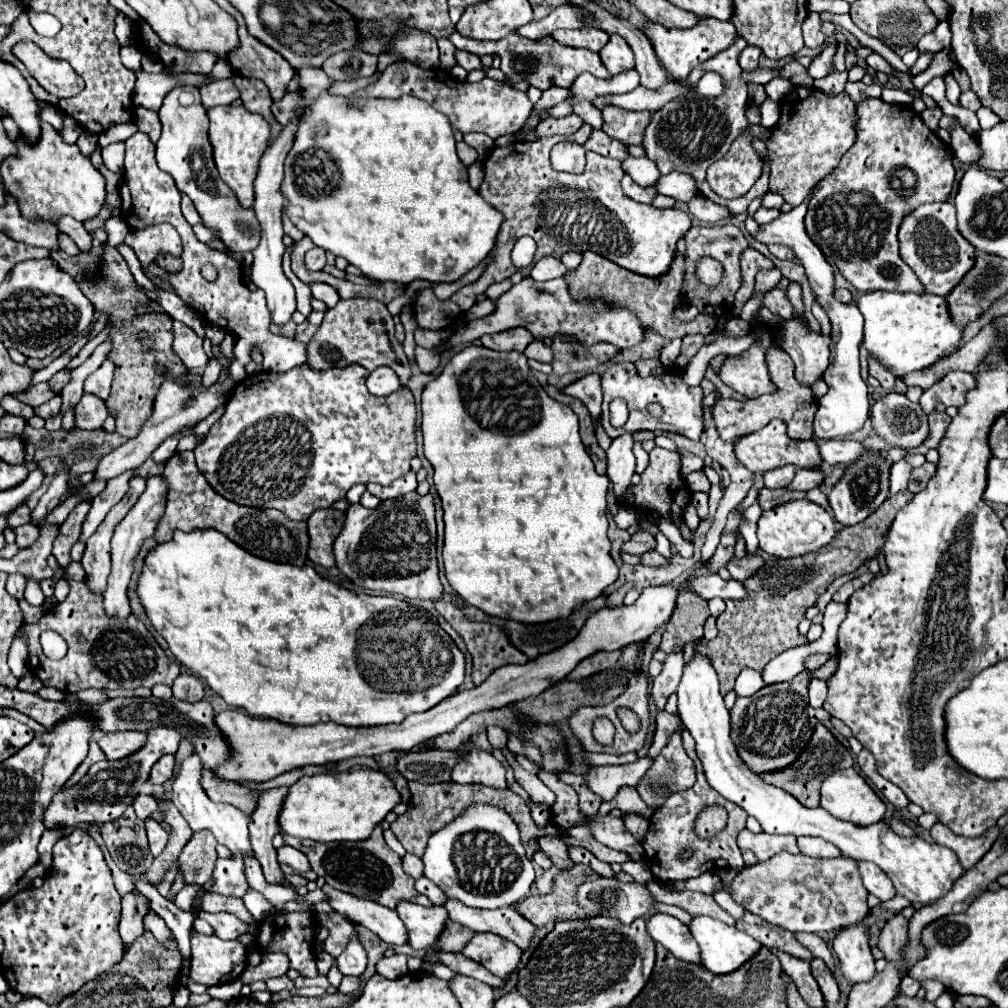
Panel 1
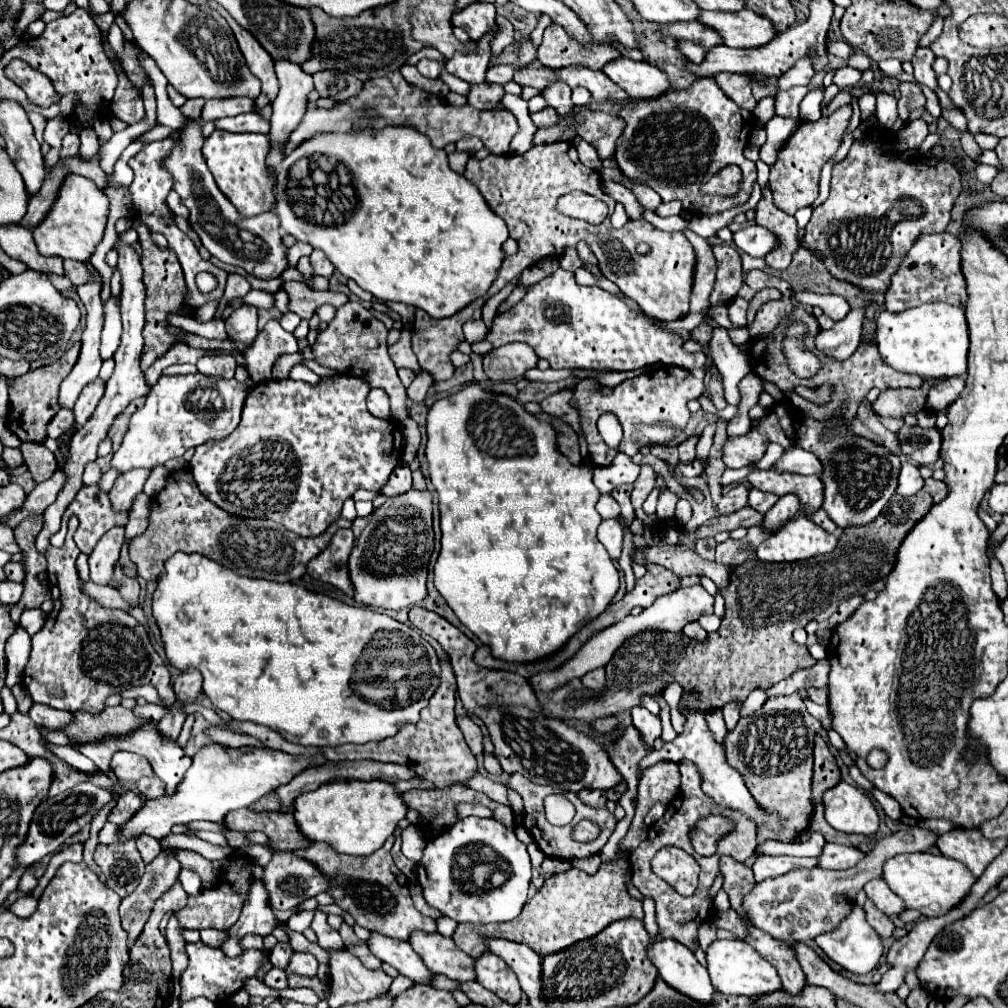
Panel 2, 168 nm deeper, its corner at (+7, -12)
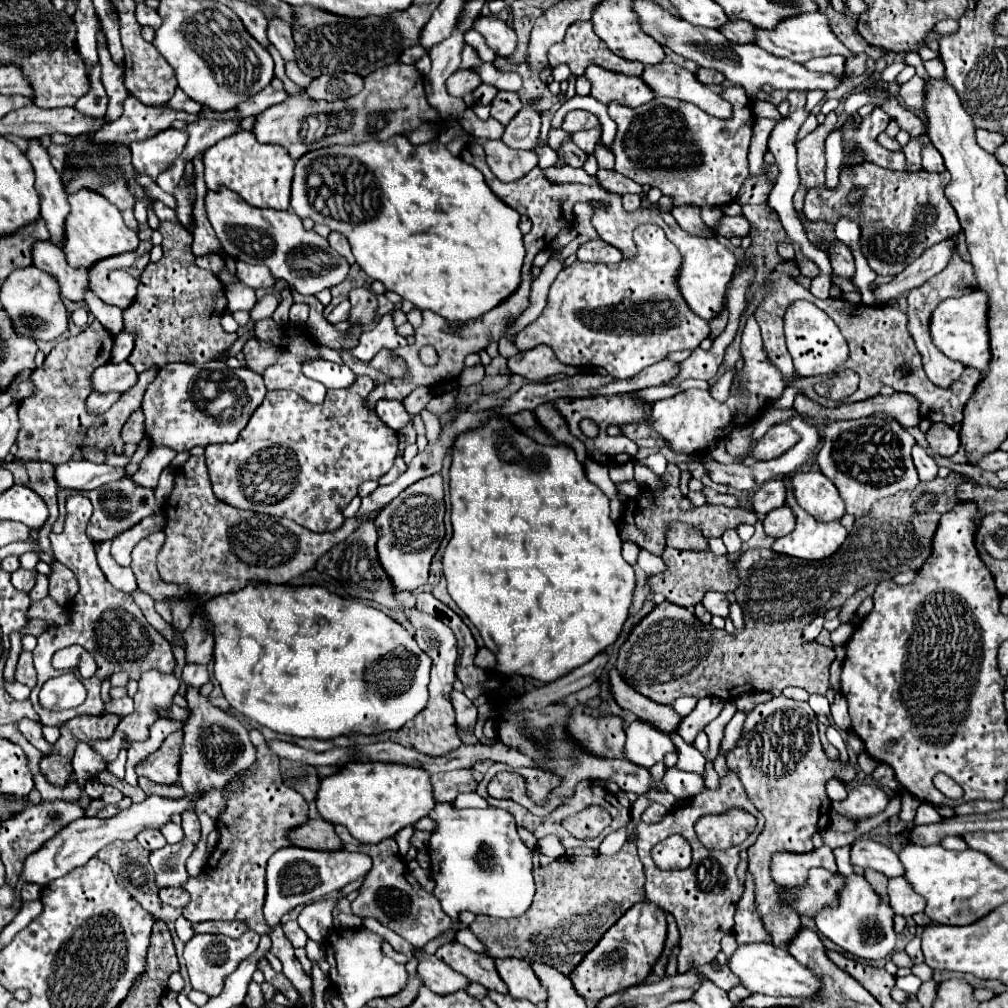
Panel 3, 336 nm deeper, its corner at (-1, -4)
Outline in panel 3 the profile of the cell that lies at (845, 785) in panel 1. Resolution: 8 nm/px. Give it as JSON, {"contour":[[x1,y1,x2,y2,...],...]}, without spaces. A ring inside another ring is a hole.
{"contour":[[861,783,849,791,847,799,835,801,833,809,843,817,859,821,859,819,869,819,879,815,881,811,885,811,887,803,889,797,881,787]]}

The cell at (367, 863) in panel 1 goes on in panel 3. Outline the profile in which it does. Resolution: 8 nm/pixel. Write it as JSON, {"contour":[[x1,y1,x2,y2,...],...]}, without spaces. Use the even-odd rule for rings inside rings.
{"contour":[[335,825,335,831,345,851,359,851,373,859,373,869,365,875,365,881,359,887,357,899,351,903,351,909,357,917,375,917,385,927,393,929,397,935,409,941,413,947,425,947,427,941,431,941,433,937,437,937,439,933,451,927,451,917,441,909,441,903,437,901,437,897,433,893,423,891,423,887,417,881,409,879,407,865,401,859,393,837,375,845,365,845,353,839,349,831,345,831,345,827,341,825]]}

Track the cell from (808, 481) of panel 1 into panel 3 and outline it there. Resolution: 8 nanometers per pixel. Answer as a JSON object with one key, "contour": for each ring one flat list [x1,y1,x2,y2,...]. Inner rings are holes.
{"contour":[[789,505,777,507,773,511,769,511,763,519,763,529,767,535,771,535,773,539,789,535,795,529,795,513]]}

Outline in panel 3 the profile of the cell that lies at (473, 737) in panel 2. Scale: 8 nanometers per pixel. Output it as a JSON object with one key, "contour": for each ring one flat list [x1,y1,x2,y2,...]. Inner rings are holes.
{"contour":[[453,691,453,705,457,711,457,727,463,735,473,735,477,725,477,707,465,697,465,693]]}

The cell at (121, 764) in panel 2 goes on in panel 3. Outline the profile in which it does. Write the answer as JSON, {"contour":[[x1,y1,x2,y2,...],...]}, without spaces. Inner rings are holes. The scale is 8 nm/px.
{"contour":[[183,731,171,733,155,753,147,755,135,767,137,775,149,777,155,783,177,783,181,739,183,739]]}

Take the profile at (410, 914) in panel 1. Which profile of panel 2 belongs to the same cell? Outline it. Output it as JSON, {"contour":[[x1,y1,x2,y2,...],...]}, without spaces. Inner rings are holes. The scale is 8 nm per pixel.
{"contour":[[415,931,409,943,431,973,445,975,453,981,475,981,475,975,473,975,475,959,465,955,453,943,453,939,447,939,439,933]]}

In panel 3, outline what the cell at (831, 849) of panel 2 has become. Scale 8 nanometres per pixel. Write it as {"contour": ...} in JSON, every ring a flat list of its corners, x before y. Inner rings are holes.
{"contour":[[859,839,851,845,851,865,859,867,869,867,875,869,887,877,899,877,903,875,901,861,893,849,887,845,881,845,873,839]]}

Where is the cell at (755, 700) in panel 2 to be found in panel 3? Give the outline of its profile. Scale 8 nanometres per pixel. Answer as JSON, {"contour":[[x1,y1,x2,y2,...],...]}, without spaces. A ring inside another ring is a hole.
{"contour":[[739,711,739,713,733,715,733,719,729,721,729,727,727,727,727,731,725,731,725,737,723,737,723,741,721,741,721,753,727,755,727,751,733,749,733,745,737,743,739,735,741,735,745,717,747,717,747,713,743,713,743,711]]}

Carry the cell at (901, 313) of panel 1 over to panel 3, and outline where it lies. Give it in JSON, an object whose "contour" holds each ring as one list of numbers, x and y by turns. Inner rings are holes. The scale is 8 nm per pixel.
{"contour":[[975,289,969,295,957,299,945,299,937,305,929,321,929,333,935,347,949,359,963,363,965,367,985,371,991,359,989,333,987,333,987,295]]}

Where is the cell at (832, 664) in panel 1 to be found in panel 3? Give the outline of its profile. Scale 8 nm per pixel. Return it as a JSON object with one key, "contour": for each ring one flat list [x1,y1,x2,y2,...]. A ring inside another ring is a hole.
{"contour":[[783,695,749,711,735,749,727,753,727,767,737,771,749,799,765,815,765,829,747,849,749,873,755,881,755,907,765,931,771,935,775,947,787,949,799,933,801,921,795,911,789,911,789,907,777,899,779,885,771,883,769,859,775,851,813,851,811,835,829,827,831,799,825,793,825,781,837,775,849,783,855,777,855,769,851,765,843,767,839,759,829,761,825,757,817,735,817,715,809,703]]}

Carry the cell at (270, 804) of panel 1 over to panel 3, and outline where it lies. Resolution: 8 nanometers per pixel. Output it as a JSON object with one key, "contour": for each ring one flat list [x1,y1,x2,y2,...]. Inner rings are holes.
{"contour":[[205,921,193,925,195,933,221,933,227,937,241,937,245,931,249,931,247,923,237,923,237,921]]}

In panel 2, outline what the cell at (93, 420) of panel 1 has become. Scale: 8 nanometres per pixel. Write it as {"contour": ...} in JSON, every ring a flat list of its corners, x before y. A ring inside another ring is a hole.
{"contour":[[93,379,93,383,87,383,73,407,75,411,75,421,77,421,77,427,85,425,89,421,89,417,93,415,97,403,101,401,101,395,105,391,105,381,103,379]]}

